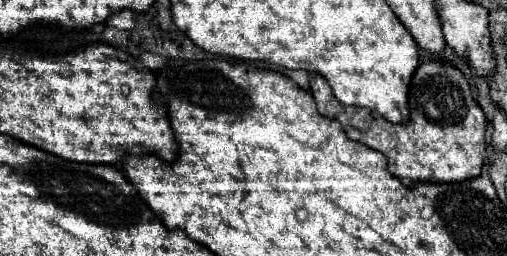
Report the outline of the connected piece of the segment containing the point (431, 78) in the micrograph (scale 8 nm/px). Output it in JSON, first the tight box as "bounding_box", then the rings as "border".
{"bounding_box":[310,60,486,184],"border":[[[424,60],[410,82],[410,92],[408,92],[408,110],[410,110],[410,118],[404,124],[392,124],[386,118],[372,114],[368,110],[362,108],[348,108],[344,104],[338,104],[336,96],[332,94],[332,88],[328,86],[326,78],[316,74],[310,78],[310,92],[316,100],[318,112],[326,118],[336,118],[342,126],[348,138],[352,138],[354,142],[360,142],[364,146],[370,146],[378,152],[382,152],[388,158],[388,170],[390,174],[394,174],[400,180],[410,180],[404,184],[412,184],[412,182],[462,182],[462,180],[470,180],[480,176],[482,164],[486,160],[486,116],[482,112],[482,108],[476,104],[476,100],[472,98],[472,90],[470,84],[466,80],[466,76],[462,74],[462,70],[458,70],[456,66],[442,62],[442,60]]]}

